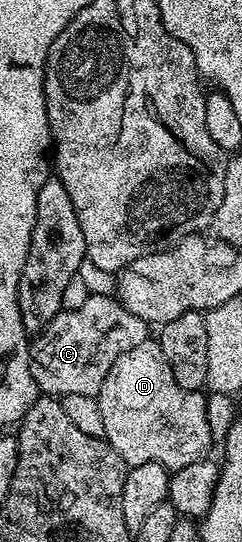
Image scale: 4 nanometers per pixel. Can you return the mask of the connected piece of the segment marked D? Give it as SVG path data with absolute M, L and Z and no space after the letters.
M147 339L141 342L136 349L130 349L128 353L121 354L116 359L116 363L112 365L112 369L108 369L108 377L104 377L104 385L98 390L96 396L100 405L100 412L104 423L104 438L112 449L116 449L116 453L126 463L127 468L136 465L148 465L149 463L159 463L167 472L173 473L183 469L186 465L207 458L208 450L212 447L210 440L210 431L208 425L208 413L206 412L206 398L202 391L189 391L188 389L180 389L180 385L176 385L176 381L172 377L172 369L168 369L166 358L163 350L160 349L157 340Z

